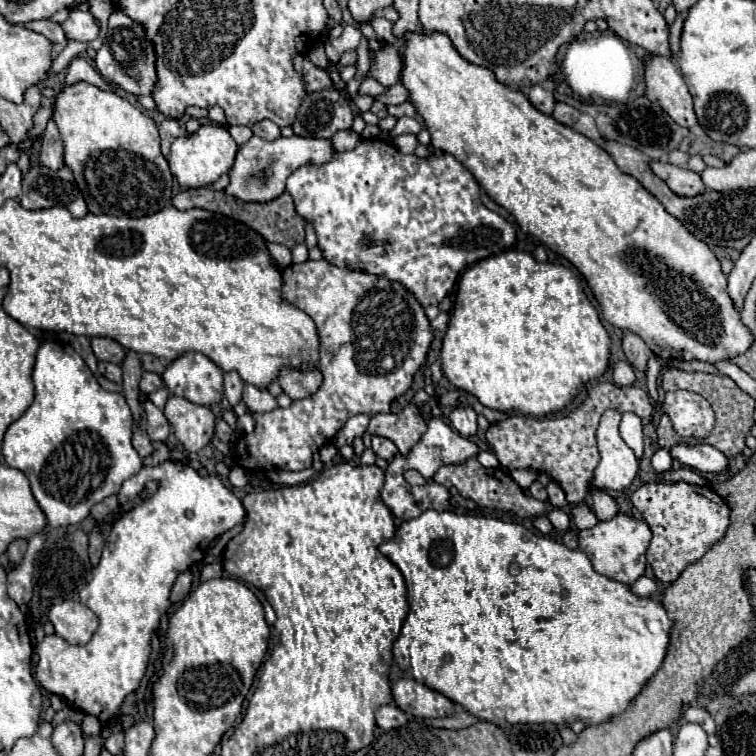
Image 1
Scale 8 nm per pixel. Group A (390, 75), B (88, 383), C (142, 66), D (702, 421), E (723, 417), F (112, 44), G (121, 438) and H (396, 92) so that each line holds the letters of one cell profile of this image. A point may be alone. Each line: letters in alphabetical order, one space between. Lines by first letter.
A
B G
C F
D
E
H

